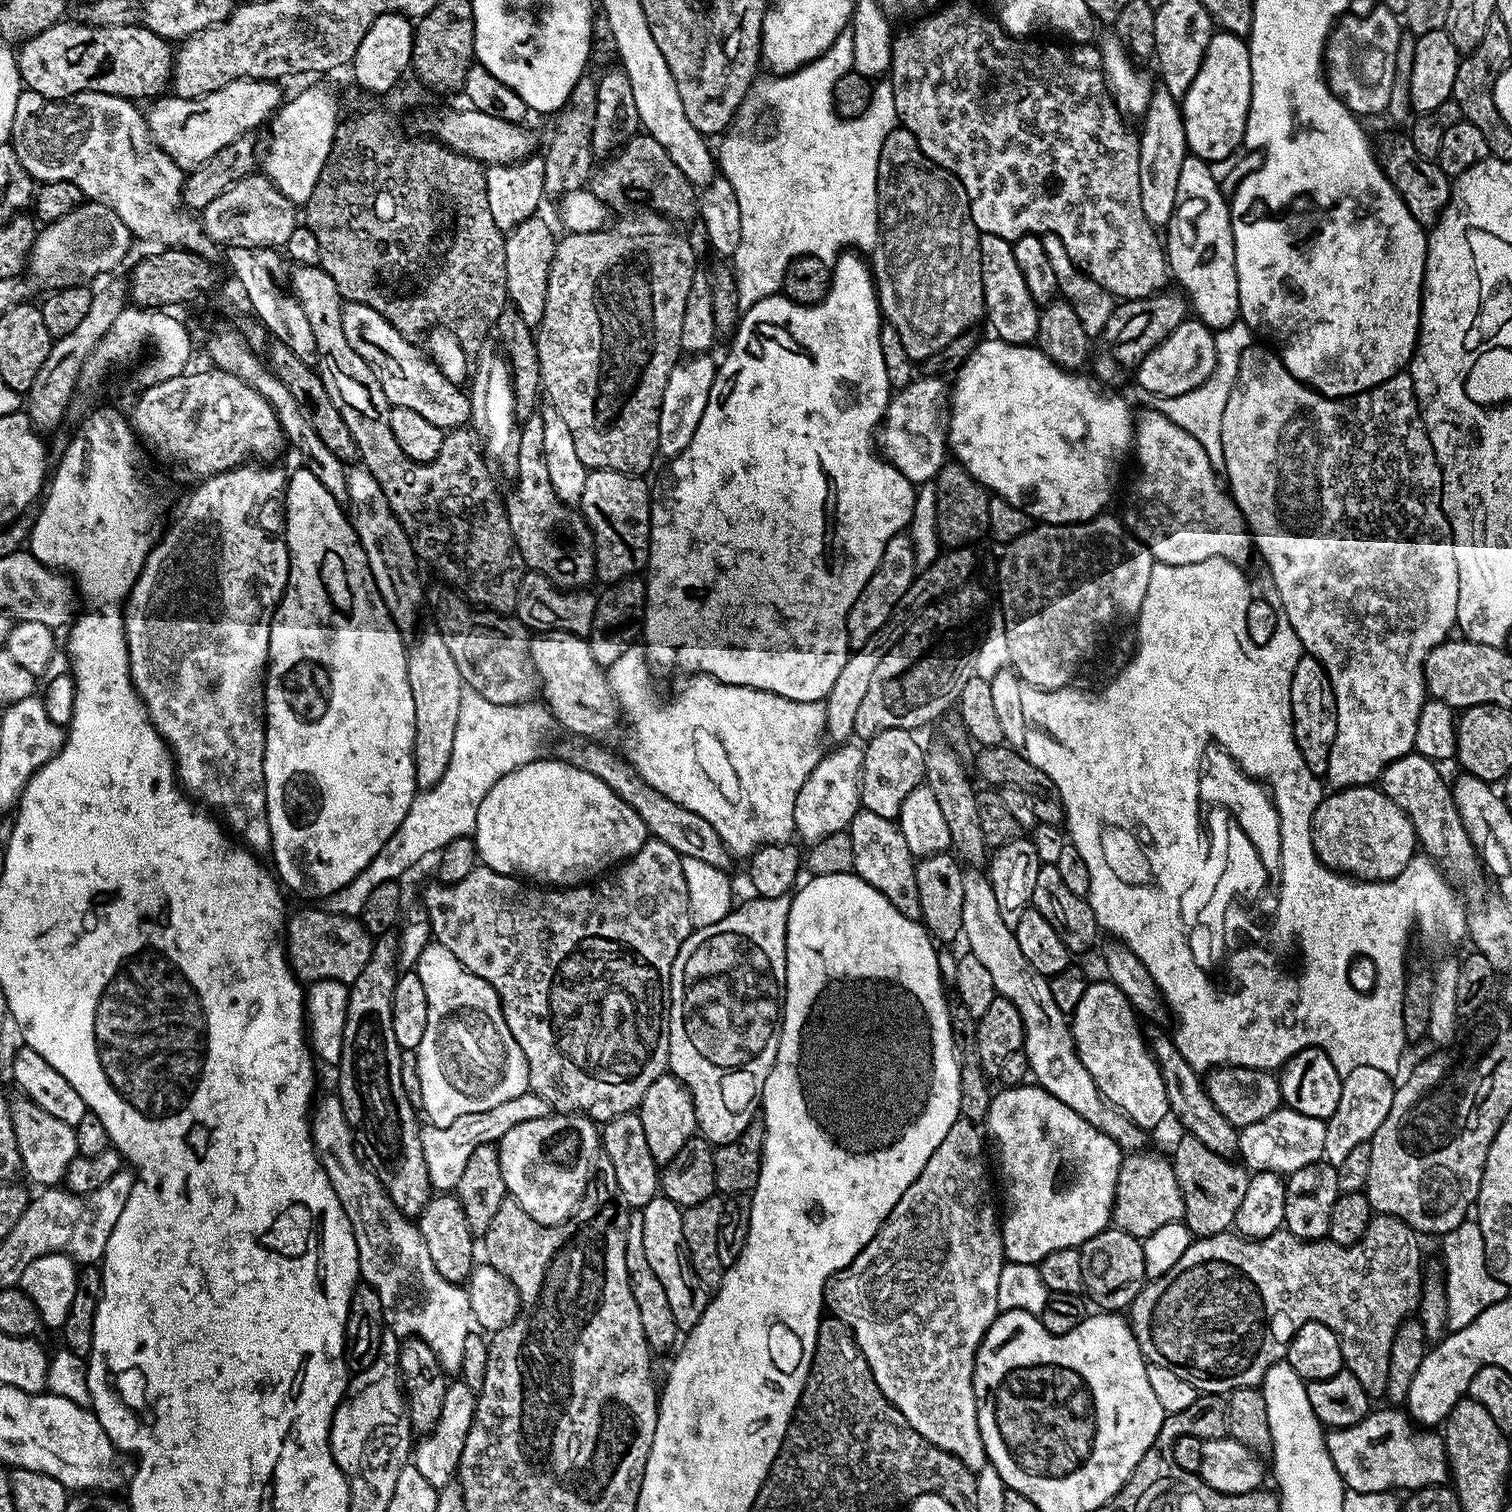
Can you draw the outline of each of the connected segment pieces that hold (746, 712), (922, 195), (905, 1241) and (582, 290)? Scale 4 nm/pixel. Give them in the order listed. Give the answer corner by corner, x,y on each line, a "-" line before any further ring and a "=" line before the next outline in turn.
633,646
630,650
626,650
626,654
622,654
622,658
618,658
618,662
611,664
606,671
612,692
616,696
617,704
620,705
623,715
625,717
629,716
632,719
633,726
636,727
632,732
632,737
628,740
629,753
627,752
633,772
637,772
647,784
654,786
654,790
658,790
658,794
670,798
670,802
678,802
678,806
686,806
686,810
706,818
706,822
710,822
710,826
714,826
714,830
724,839
733,857
740,858
740,856
744,856
743,858
748,858
763,844
783,844
793,839
796,831
794,802
798,798
798,790
802,790
802,782
806,782
806,778
810,778
814,766
818,766
820,757
825,755
826,752
823,744
826,744
828,727
826,726
827,703
824,700
798,702
788,696
779,696
773,692
763,692
757,688
723,684
713,676
688,674
681,679
684,681
677,686
676,693
665,704
660,704
655,690
652,689
653,669
644,655
643,647
640,646
=
902,126
886,134
886,142
882,142
876,193
880,207
880,243
871,253
870,267
876,281
876,295
880,297
880,310
883,319
898,330
906,354
910,354
914,362
923,362
942,351
948,342
964,331
981,323
984,316
980,261
982,233
974,226
968,195
960,179
926,158
914,134
=
964,1117
957,1119
953,1126
950,1126
949,1132
946,1133
946,1138
942,1138
941,1144
938,1145
938,1150
934,1150
934,1154
930,1154
930,1158
926,1162
926,1166
922,1166
922,1174
918,1174
918,1178
914,1183
908,1187
902,1194
898,1207
894,1210
890,1210
890,1214
884,1219
884,1224
878,1230
878,1234
874,1234
872,1241
867,1244
854,1258
854,1262
850,1262
850,1266
846,1266
840,1272
837,1272
832,1277
827,1289
826,1289
826,1308
831,1315
837,1316
846,1327
852,1331
852,1337
856,1339
856,1345
862,1350
862,1354
866,1358
866,1362
870,1366
870,1370
874,1374
874,1382
878,1382
878,1390
882,1390
882,1394
886,1394
886,1398
896,1407
902,1414
902,1418
906,1418
906,1422
910,1422
910,1426
914,1426
914,1430
918,1430
918,1434
922,1434
922,1438
926,1438
926,1442
930,1442
934,1446
938,1446
942,1450
946,1450
950,1454
954,1454
954,1458
958,1458
965,1466
970,1469
971,1472
979,1472
984,1467
988,1455
986,1450
982,1446
982,1434
978,1430
978,1410
976,1409
976,1399
974,1398
974,1366
976,1365
976,1351
978,1346
982,1342
982,1338
986,1334
986,1330
994,1322
994,1318
1000,1312
998,1306
998,1278
1002,1274
1004,1265
1006,1263
1004,1259
1004,1243
1000,1237
1000,1230
1002,1227
1001,1221
998,1219
998,1212
996,1216
996,1208
992,1205
992,1184
988,1181
988,1164
984,1161
984,1140
986,1136
983,1131
980,1132
977,1125
=
645,210
637,216
624,216
616,225
605,227
594,233
574,233
559,237
554,258
550,266
550,278
546,286
546,314
542,322
535,325
534,335
538,362
540,363
540,382
543,395
551,407
566,422
570,438
574,438
574,451
578,454
582,466
589,470
614,470
631,476
644,476
647,468
659,453
659,411
662,410
663,391
666,390
670,372
682,356
682,314
686,314
686,298
690,292
692,279
698,274
696,252
692,244
680,232
675,232
673,225
658,212

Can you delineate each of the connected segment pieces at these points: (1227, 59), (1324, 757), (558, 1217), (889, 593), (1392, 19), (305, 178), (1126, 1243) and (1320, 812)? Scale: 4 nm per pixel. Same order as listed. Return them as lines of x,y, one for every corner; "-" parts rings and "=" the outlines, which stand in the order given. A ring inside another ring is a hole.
1223,30
1213,31
1202,66
1182,97
1189,153
1215,162
1226,159
1236,147
1239,149
1244,143
1251,93
1250,54
1245,37
=
1301,655
1298,666
1294,666
1294,678
1290,682
1290,710
1294,726
1294,742
1306,758
1306,766
1319,777
1328,771
1330,746
1334,746
1336,737
1336,699
1330,686
1326,670
1312,656
=
578,1112
549,1114
546,1118
518,1122
514,1130
506,1130
498,1147
508,1196
542,1226
563,1224
580,1205
594,1175
596,1157
602,1152
600,1134
597,1121
=
901,534
890,538
890,542
886,542
886,550
882,554
880,564
874,570
870,582
866,582
866,586
862,590
862,594
858,594
854,606
850,606
848,615
849,649
855,650
866,646
866,642
870,642
870,638
874,638
874,634
878,634
880,627
892,618
892,611
902,598
902,594
906,594
906,590
910,590
917,571
911,536
=
1377,6
1373,12
1368,12
1365,16
1352,15
1345,14
1339,17
1336,27
1328,33
1328,42
1324,45
1324,79
1328,81
1328,89
1353,114
1359,114
1361,117
1372,116
1375,112
1383,113
1390,102
1390,90
1393,85
1395,58
1402,24
1397,13
1391,12
1389,8
1383,6
=
304,88
292,101
281,103
271,117
272,137
268,140
268,153
262,156
262,172
268,181
281,192
294,206
307,205
310,194
322,174
336,137
340,108
336,105
336,96
328,88
=
1109,1226
1080,1245
1079,1250
1082,1254
1084,1292
1092,1304
1097,1304
1097,1309
1124,1310
1132,1305
1134,1298
1140,1296
1148,1280
1141,1237
1131,1236
1120,1228
=
1379,787
1332,790
1314,810
1312,841
1318,858
1336,872
1357,880
1392,880
1418,852
1410,818

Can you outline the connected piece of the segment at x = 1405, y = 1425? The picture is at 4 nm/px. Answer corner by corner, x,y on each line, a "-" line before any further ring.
1387,1407
1369,1411
1367,1416
1352,1427
1335,1428
1325,1433
1327,1452
1343,1478
1345,1487
1359,1493
1380,1493
1397,1490
1396,1488
1408,1488
1407,1491
1413,1492
1419,1488
1445,1485
1450,1478
1450,1469
1443,1435
1434,1430
1416,1430
1411,1417
1403,1409

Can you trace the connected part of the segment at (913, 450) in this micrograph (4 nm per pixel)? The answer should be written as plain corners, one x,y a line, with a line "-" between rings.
921,375
914,378
889,399
888,409
878,425
880,455
916,486
935,481
940,467
946,463
948,442
946,424
942,419
946,408
946,388
944,392
943,382
943,379
935,376

